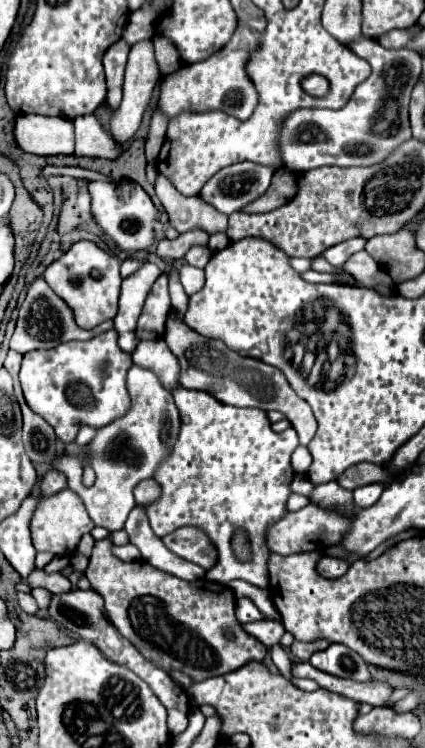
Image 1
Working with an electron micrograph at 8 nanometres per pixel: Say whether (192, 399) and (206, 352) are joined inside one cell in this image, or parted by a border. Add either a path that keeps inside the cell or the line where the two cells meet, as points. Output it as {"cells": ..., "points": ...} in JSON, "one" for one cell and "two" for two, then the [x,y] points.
{"cells":"two","points":[[163,337],[169,350],[179,360],[180,374],[178,385],[180,387],[187,390],[208,392],[219,402],[229,406],[258,408],[267,412]]}

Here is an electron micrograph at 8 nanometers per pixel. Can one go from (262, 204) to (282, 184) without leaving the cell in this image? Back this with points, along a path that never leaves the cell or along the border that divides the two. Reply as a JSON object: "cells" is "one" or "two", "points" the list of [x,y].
{"cells":"one","points":[[274,197]]}

